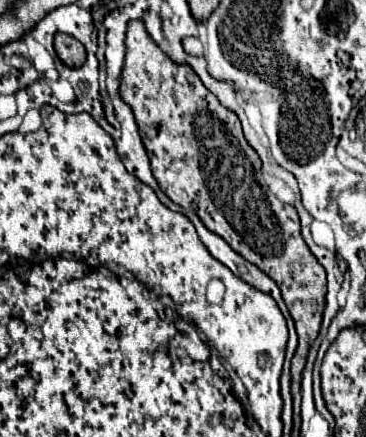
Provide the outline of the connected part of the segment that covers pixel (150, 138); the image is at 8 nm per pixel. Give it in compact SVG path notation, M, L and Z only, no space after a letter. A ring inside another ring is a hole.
M129 21L125 47L119 95L131 107L139 125L153 177L173 203L187 211L191 207L209 231L221 235L233 251L277 283L299 337L291 361L291 397L301 397L301 371L309 347L319 335L327 281L323 265L301 237L295 207L281 203L259 183L261 159L245 141L239 117L219 103L187 63L171 61L149 37L143 21ZM151 127L155 127L155 135Z

